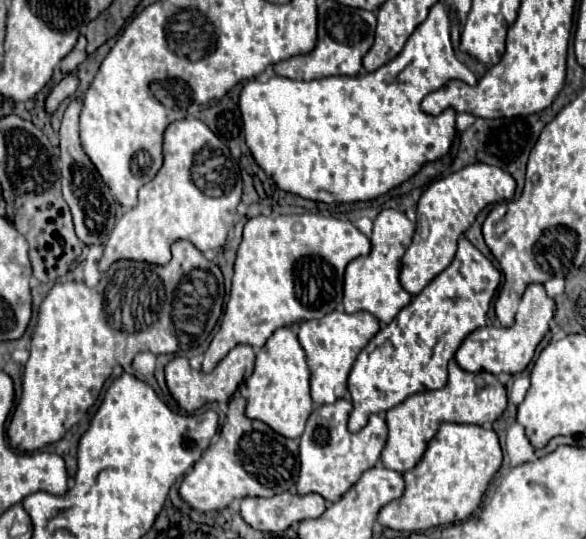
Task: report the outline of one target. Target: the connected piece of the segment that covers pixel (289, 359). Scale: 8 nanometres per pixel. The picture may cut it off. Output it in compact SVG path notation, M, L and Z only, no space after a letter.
M281 327L269 337L269 341L257 353L255 371L245 381L245 385L249 389L249 419L259 419L267 423L273 431L285 435L287 439L297 439L303 433L305 423L313 411L313 401L309 395L309 367L295 329Z

